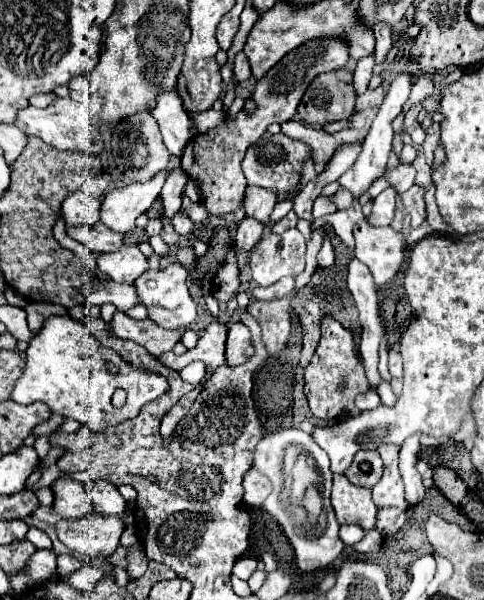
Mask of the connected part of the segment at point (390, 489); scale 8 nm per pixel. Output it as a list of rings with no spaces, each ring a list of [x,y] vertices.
[[[381,445],[377,451],[383,457],[383,477],[373,487],[375,505],[377,507],[385,507],[385,505],[407,507],[403,481],[401,481],[401,473],[399,473],[399,467],[397,467],[399,447],[397,445]]]

